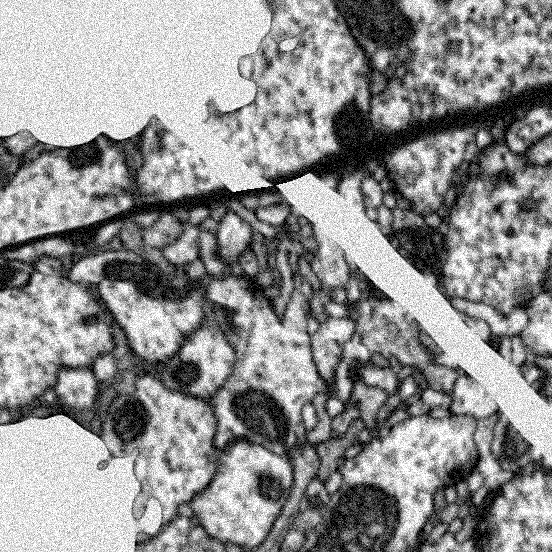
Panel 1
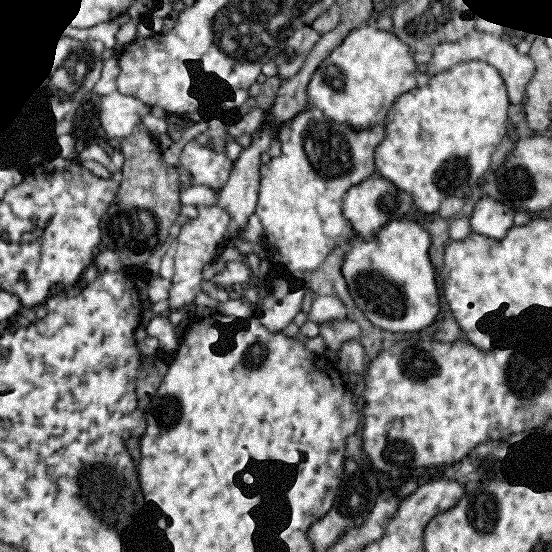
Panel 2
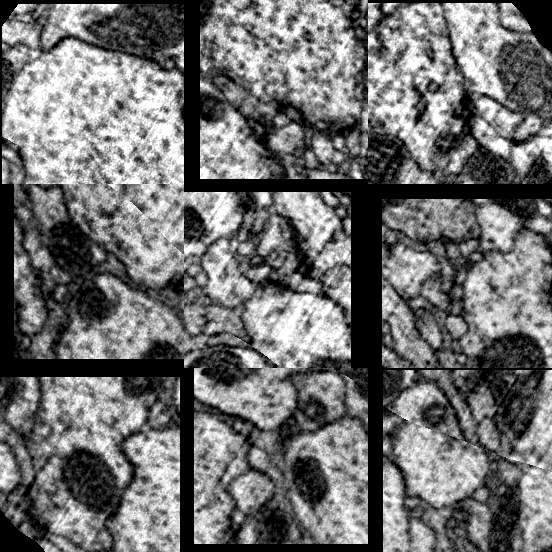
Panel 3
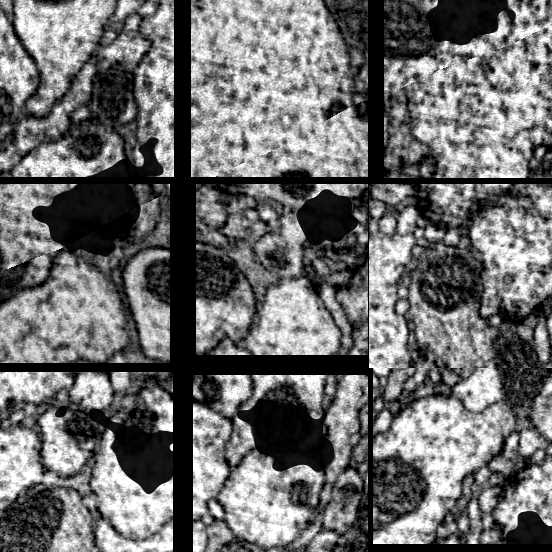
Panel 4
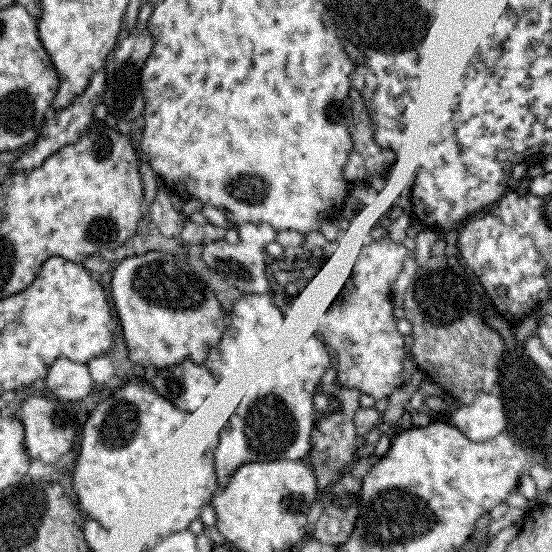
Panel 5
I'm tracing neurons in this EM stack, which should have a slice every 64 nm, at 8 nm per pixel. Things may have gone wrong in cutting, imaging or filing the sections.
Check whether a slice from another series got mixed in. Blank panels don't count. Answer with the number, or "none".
none

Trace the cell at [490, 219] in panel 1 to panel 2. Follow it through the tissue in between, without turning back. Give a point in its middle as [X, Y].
[44, 230]

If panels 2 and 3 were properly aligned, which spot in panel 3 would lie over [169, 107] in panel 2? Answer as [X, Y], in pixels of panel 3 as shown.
[479, 266]

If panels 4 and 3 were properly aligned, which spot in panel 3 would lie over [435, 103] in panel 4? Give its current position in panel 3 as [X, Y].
[250, 60]

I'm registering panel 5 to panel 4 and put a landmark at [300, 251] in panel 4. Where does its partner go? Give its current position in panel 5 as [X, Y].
[258, 259]

